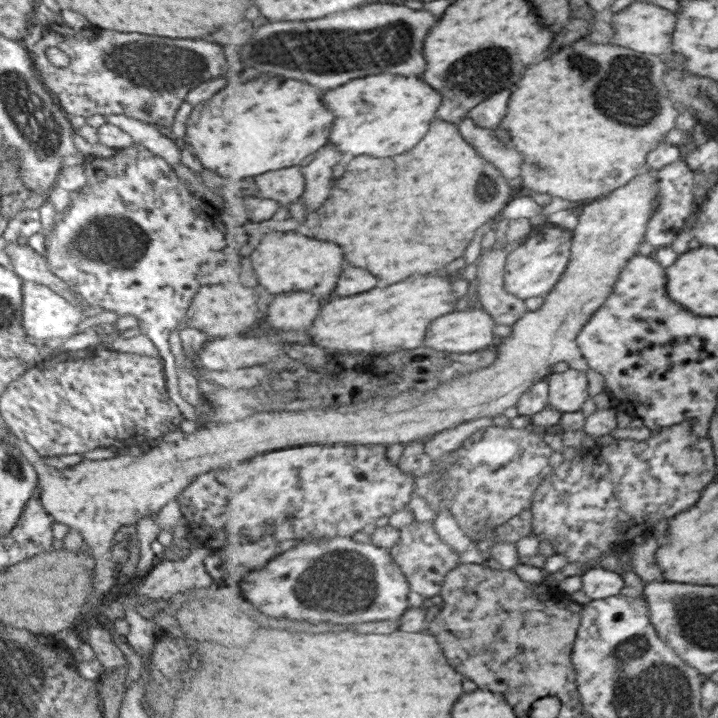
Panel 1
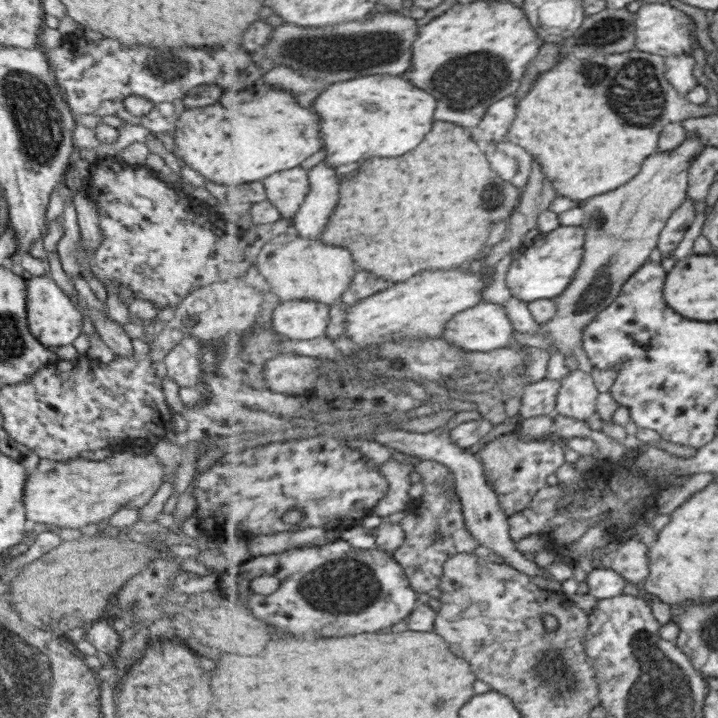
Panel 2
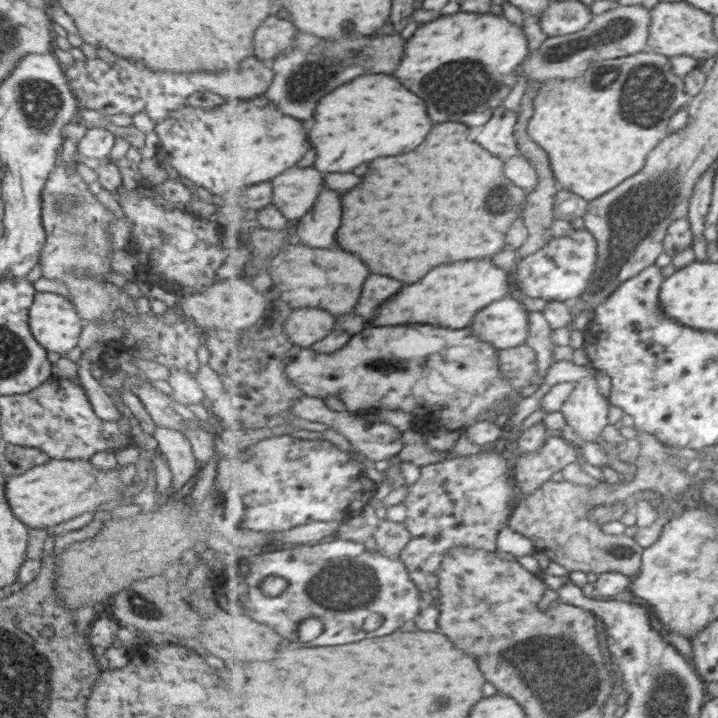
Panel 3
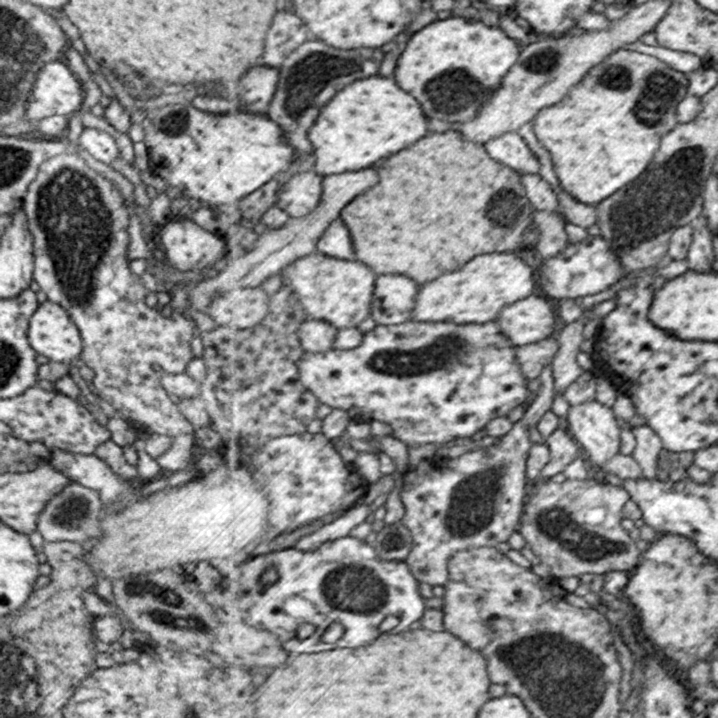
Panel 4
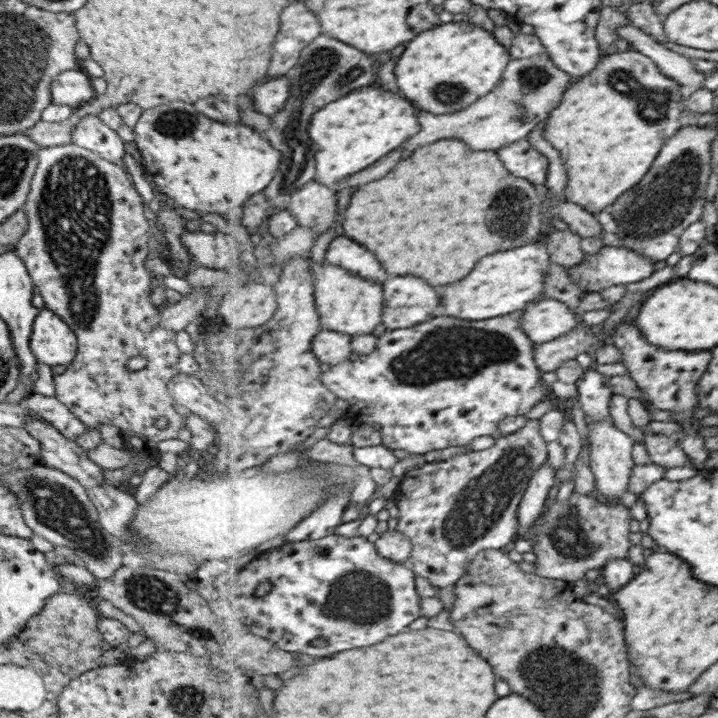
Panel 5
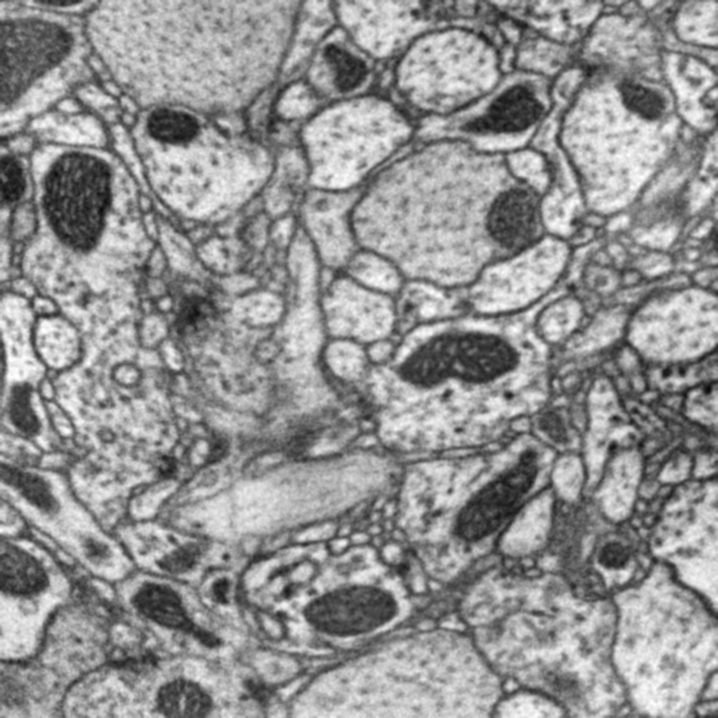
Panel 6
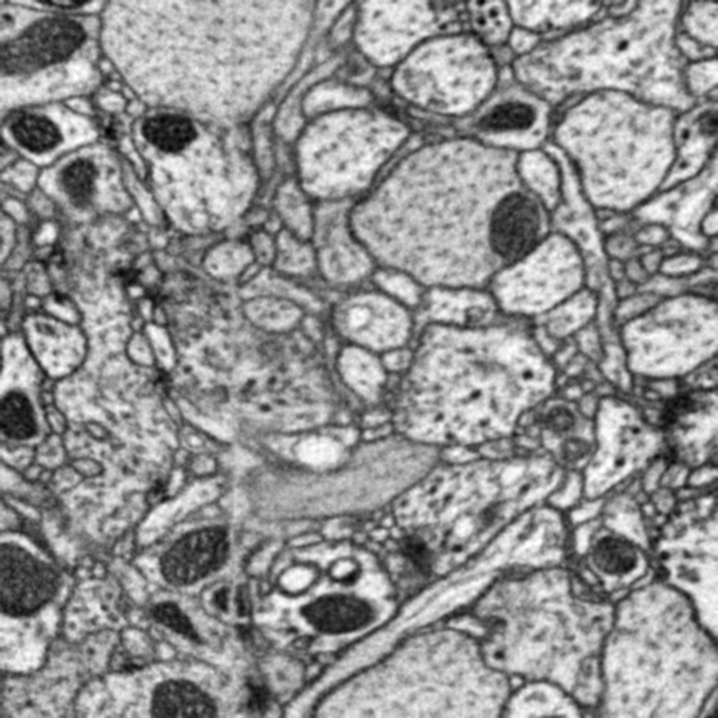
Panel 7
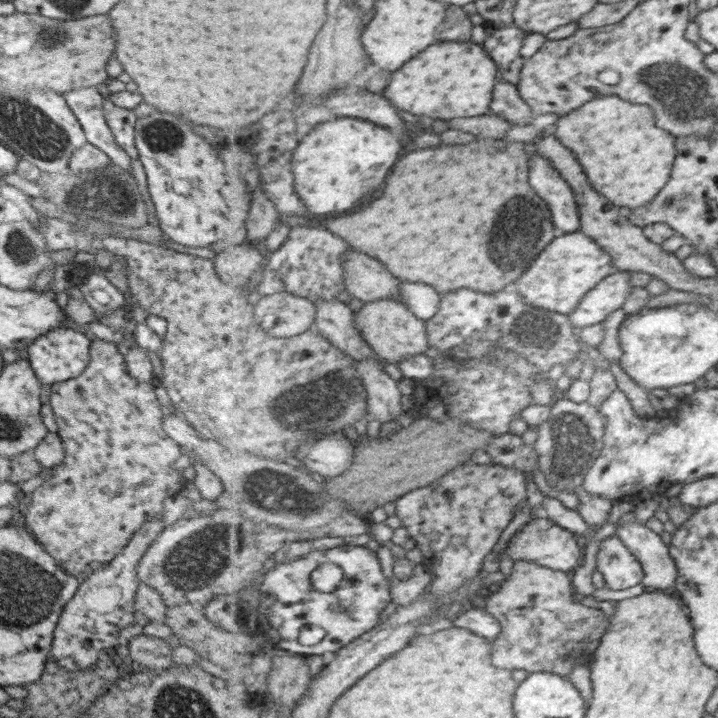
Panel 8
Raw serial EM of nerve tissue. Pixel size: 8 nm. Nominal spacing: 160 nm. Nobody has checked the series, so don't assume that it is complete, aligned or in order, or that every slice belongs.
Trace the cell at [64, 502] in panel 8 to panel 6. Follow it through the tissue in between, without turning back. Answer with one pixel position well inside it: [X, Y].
[89, 251]

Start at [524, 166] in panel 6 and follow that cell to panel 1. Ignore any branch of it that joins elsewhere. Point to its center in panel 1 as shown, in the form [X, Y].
[489, 115]

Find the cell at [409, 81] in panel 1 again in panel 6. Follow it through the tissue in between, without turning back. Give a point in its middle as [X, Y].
[347, 140]

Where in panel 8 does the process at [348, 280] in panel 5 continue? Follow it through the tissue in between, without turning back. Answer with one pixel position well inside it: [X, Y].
[395, 332]

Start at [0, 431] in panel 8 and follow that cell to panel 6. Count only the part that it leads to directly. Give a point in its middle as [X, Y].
[23, 414]

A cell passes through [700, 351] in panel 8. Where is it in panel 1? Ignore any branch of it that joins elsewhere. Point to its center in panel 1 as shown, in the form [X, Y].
[705, 280]

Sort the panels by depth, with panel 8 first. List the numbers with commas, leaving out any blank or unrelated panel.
8, 7, 6, 5, 4, 3, 2, 1

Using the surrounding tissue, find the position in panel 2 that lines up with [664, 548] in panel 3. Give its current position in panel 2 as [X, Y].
[664, 548]

